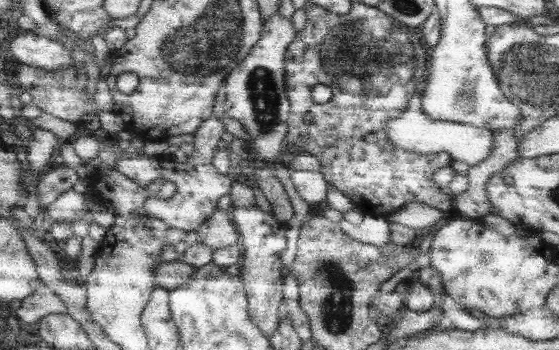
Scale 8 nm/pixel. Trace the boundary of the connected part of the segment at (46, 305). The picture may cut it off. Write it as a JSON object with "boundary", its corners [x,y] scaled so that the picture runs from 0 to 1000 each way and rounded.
{"boundary":[[[79,809],[61,843],[43,854],[43,874],[30,897],[39,920],[64,926],[93,897],[123,897],[123,880],[116,857],[91,817]]]}

